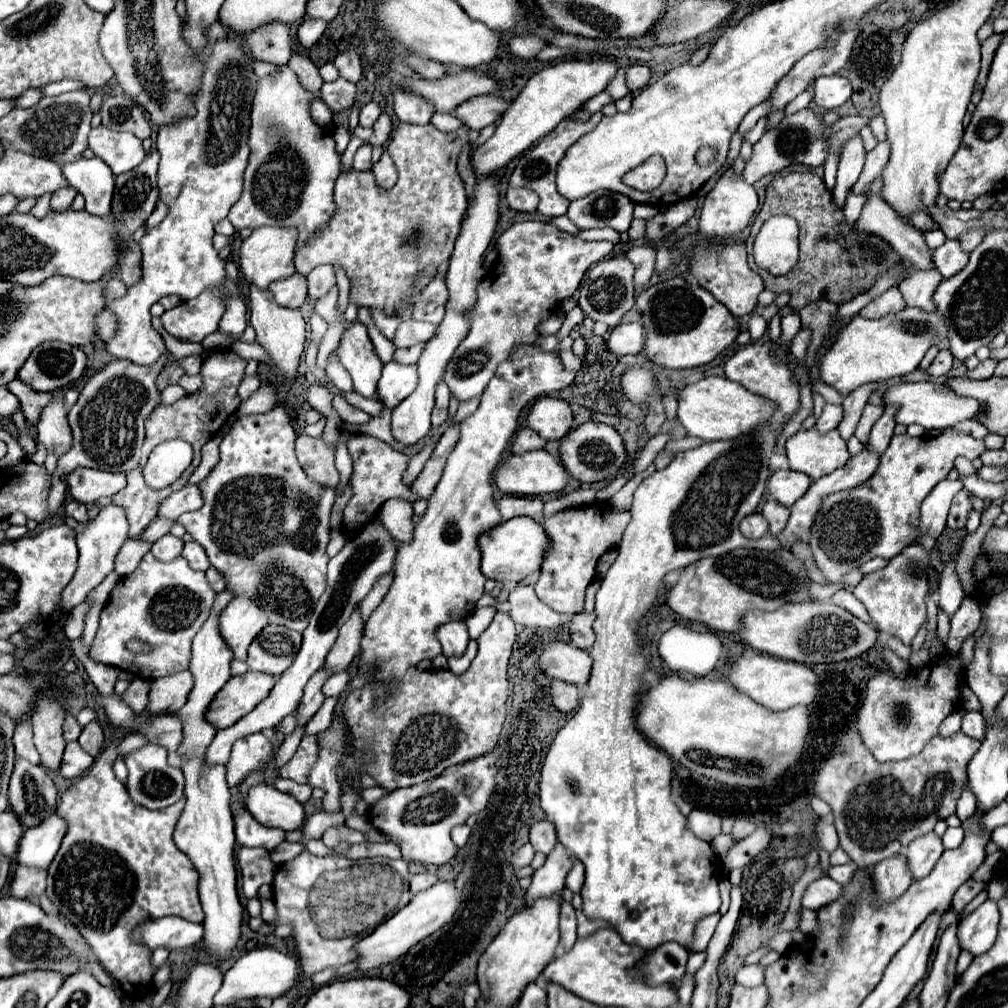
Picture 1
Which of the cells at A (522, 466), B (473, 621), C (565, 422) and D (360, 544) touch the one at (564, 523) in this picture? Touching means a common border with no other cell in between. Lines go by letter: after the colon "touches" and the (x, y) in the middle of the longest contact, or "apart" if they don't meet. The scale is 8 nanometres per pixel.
A: apart
B: apart
C: apart
D: apart

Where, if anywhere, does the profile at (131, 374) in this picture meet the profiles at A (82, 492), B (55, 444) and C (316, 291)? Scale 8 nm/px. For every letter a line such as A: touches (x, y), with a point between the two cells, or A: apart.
A: touches (95, 469)
B: touches (71, 434)
C: apart

